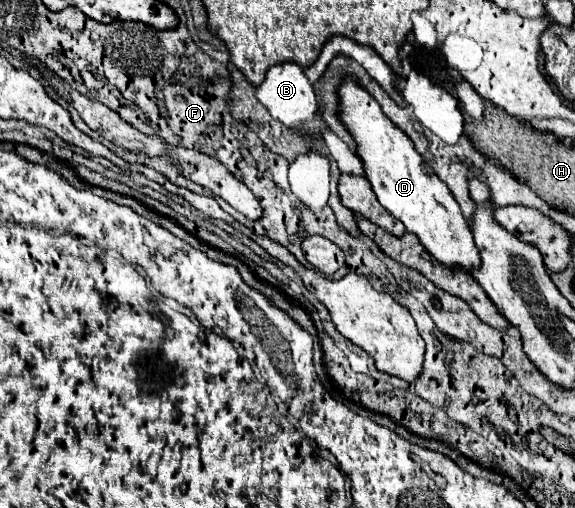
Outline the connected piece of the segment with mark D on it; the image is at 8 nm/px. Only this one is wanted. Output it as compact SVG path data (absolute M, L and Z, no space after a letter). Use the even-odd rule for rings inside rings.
M348 78L340 90L340 120L346 124L346 128L350 130L350 134L354 136L356 144L358 144L358 156L364 164L366 170L366 178L372 184L372 190L378 198L378 202L396 218L400 220L408 232L416 234L420 244L444 266L450 270L462 270L462 272L472 272L474 268L480 266L480 254L478 248L474 244L472 238L472 230L466 222L466 218L462 216L462 210L458 206L458 202L454 200L454 196L450 194L448 186L428 168L424 166L422 156L414 150L414 144L408 136L404 136L404 132L400 132L400 128L396 128L386 116L384 112L380 112L380 106L376 104L376 100L372 100L372 96L368 96L368 92L364 88L358 86L356 80Z

